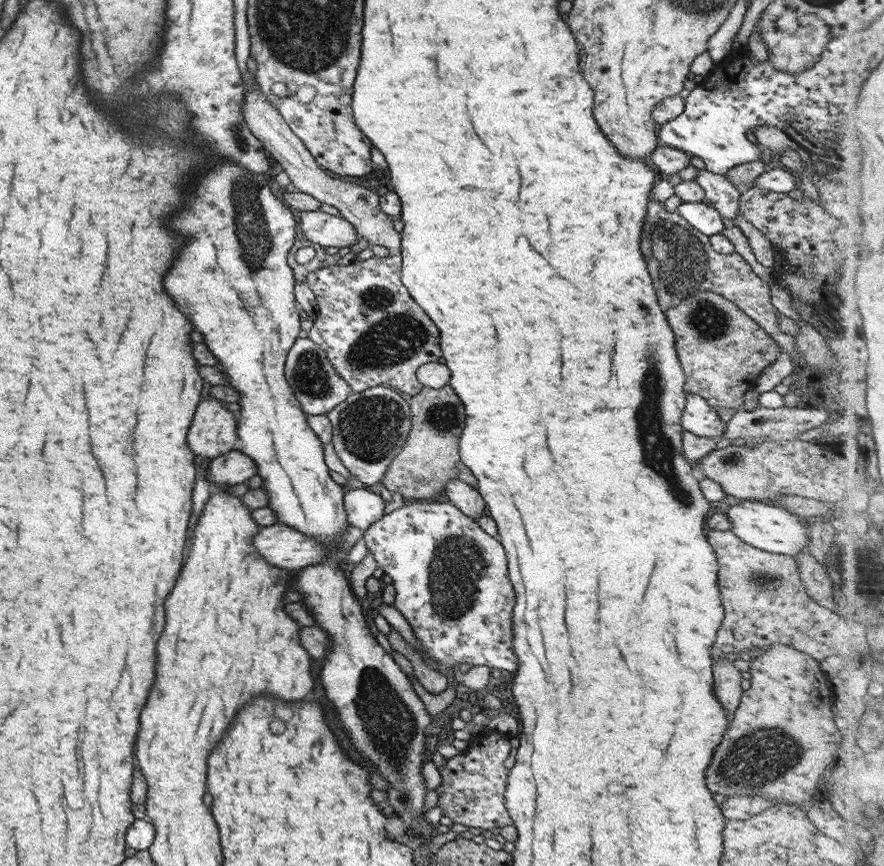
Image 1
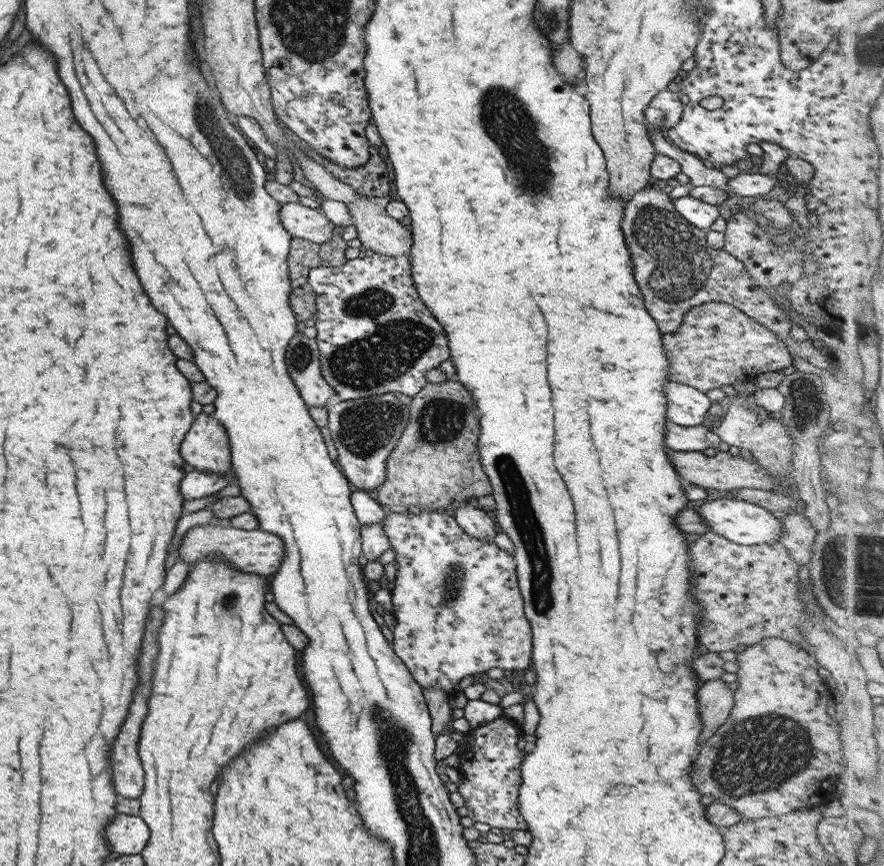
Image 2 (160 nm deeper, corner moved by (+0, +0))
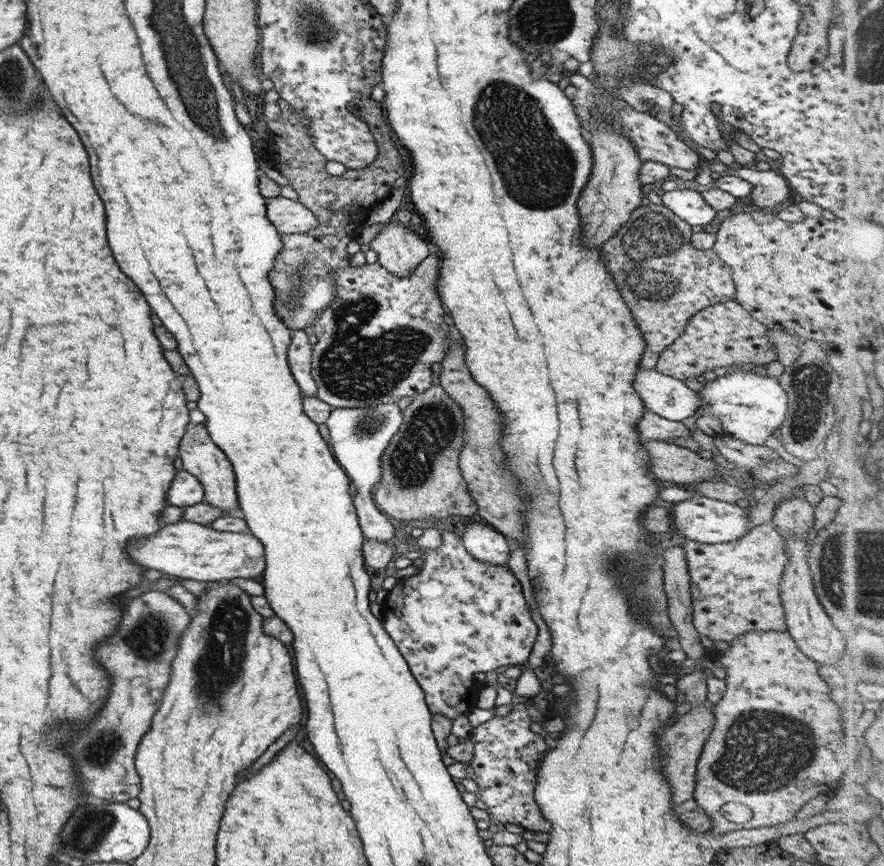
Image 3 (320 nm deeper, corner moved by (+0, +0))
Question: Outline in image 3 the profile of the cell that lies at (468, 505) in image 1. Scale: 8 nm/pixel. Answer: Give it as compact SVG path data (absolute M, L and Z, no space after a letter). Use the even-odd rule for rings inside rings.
M473 518L462 535L463 547L477 561L493 566L506 566L510 547L507 538L483 521Z

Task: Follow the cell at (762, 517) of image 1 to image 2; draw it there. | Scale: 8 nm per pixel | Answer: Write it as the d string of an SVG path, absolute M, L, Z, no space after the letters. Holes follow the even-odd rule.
M721 498L702 503L696 512L713 534L718 534L731 543L742 546L779 543L782 531L779 515L766 511L763 507L742 500Z

